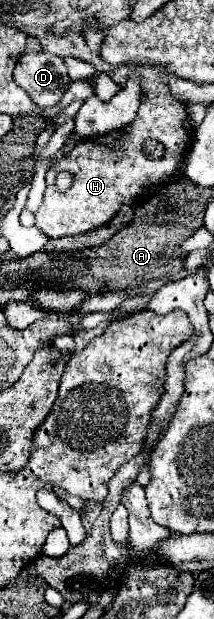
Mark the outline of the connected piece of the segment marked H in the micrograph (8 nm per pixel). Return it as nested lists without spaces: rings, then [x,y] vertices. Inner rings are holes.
[[[136,64],[132,66],[118,66],[112,70],[110,78],[124,88],[130,76],[140,78],[140,90],[144,100],[140,102],[136,118],[120,130],[112,130],[104,136],[86,138],[74,146],[50,172],[46,174],[46,192],[44,202],[36,210],[36,228],[40,228],[48,238],[62,238],[62,236],[76,236],[82,232],[90,232],[116,216],[120,206],[138,204],[146,198],[158,194],[164,186],[168,186],[176,172],[182,168],[194,140],[194,124],[186,114],[186,104],[172,96],[168,84],[162,80],[160,68],[152,64]],[[144,140],[156,140],[164,146],[164,154],[160,158],[148,158],[142,152]],[[70,172],[72,186],[66,192],[56,188],[56,174]]]

